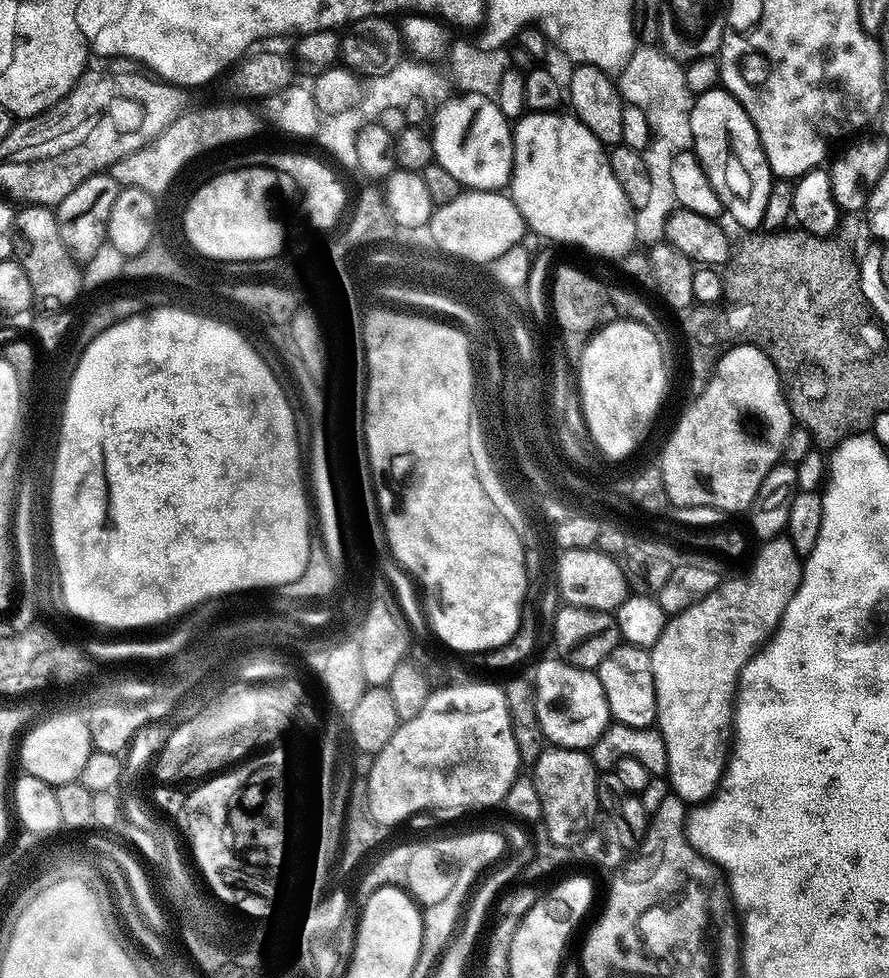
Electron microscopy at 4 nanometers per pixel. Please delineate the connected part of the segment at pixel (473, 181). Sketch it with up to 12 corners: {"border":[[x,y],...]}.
{"border":[[466,92],[435,109],[435,163],[465,189],[512,178],[510,120]]}

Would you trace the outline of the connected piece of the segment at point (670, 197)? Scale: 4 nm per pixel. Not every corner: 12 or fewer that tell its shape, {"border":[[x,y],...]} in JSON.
{"border":[[637,46],[619,69],[627,103],[646,114],[652,141],[637,241],[665,239],[678,208],[674,154],[692,148],[694,94],[684,64]]}

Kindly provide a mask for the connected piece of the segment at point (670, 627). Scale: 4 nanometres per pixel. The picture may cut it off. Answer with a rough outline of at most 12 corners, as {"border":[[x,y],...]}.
{"border":[[787,535],[650,649],[666,779],[716,795],[744,667],[800,585]]}

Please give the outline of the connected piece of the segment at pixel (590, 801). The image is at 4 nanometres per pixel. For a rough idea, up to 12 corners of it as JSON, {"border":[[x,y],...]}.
{"border":[[548,746],[531,765],[543,831],[575,849],[598,813],[591,755]]}

